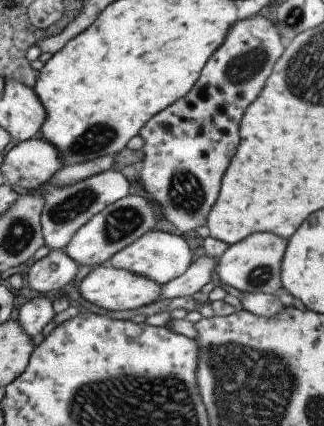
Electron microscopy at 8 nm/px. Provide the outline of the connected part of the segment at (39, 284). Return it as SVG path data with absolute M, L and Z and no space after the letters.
M50 250L26 271L26 283L36 293L56 291L73 281L78 268L77 263L61 250Z

